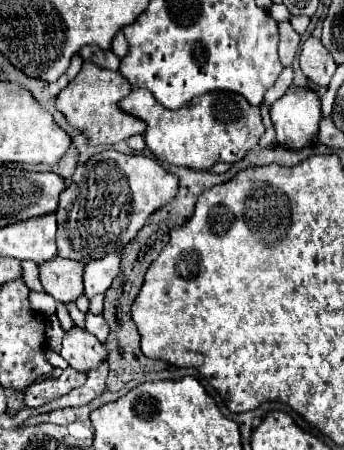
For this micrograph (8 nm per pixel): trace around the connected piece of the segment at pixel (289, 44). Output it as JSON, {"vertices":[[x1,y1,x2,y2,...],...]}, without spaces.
{"vertices":[[280,21,278,33,280,33,280,61,284,67,290,67,300,45,300,35,292,29,290,21]]}

